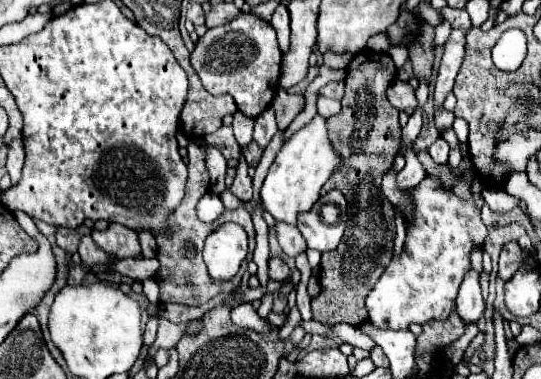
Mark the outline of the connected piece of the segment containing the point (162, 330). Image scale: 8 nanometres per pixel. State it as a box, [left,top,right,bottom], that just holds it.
[149,320,189,359]

